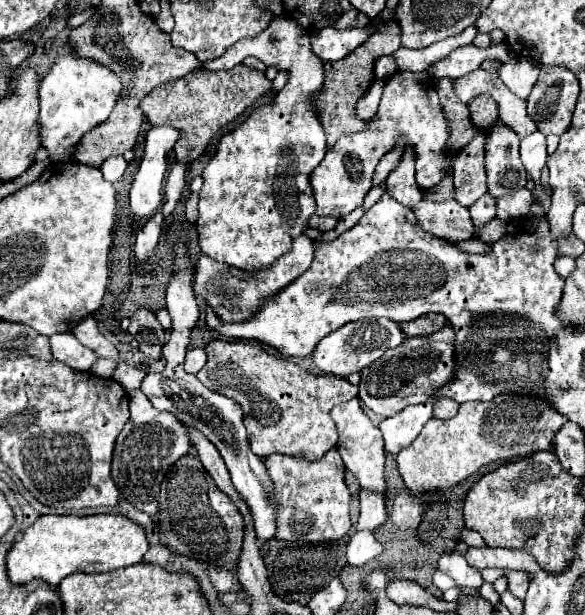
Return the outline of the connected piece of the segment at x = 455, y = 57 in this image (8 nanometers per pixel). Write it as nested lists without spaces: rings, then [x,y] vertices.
[[[505,42],[489,46],[489,48],[477,48],[475,44],[467,44],[467,46],[461,46],[461,48],[453,50],[447,58],[439,60],[437,64],[433,64],[427,72],[433,78],[437,78],[437,80],[439,78],[451,78],[451,80],[455,80],[455,78],[471,74],[485,60],[507,62],[511,58],[511,54],[513,52],[509,50],[509,46],[505,46]]]

